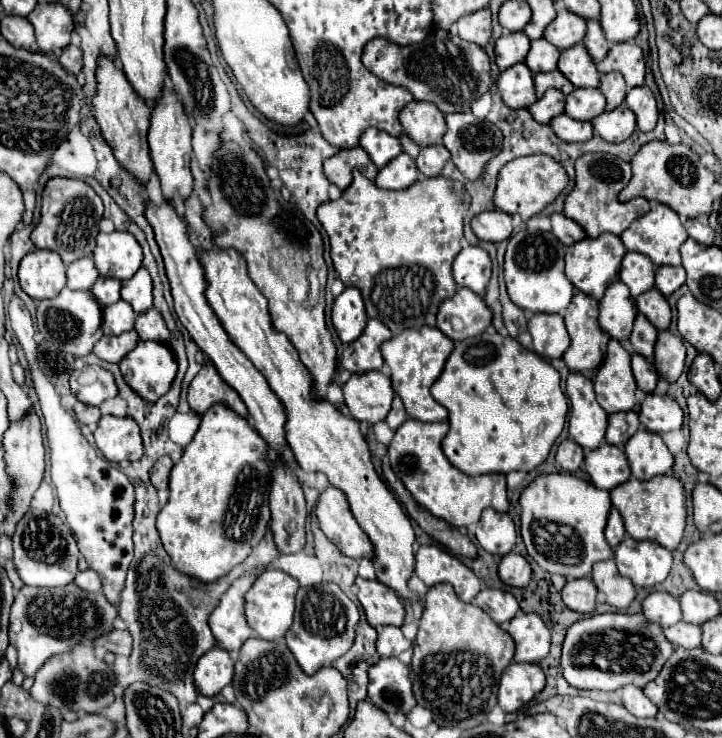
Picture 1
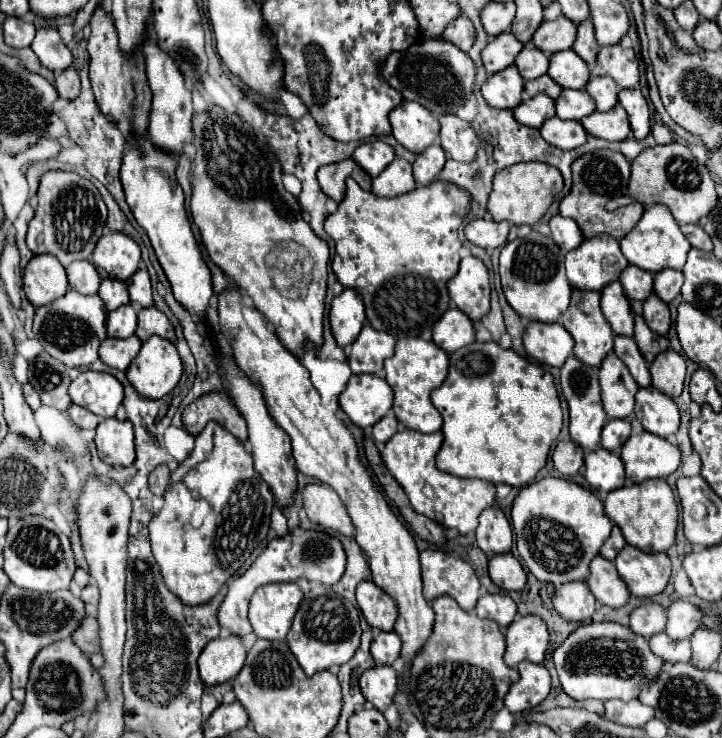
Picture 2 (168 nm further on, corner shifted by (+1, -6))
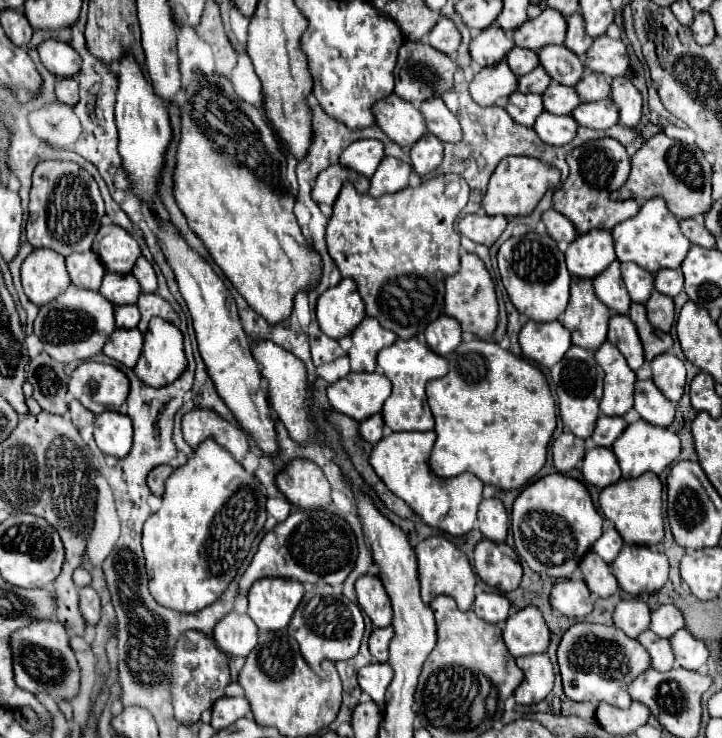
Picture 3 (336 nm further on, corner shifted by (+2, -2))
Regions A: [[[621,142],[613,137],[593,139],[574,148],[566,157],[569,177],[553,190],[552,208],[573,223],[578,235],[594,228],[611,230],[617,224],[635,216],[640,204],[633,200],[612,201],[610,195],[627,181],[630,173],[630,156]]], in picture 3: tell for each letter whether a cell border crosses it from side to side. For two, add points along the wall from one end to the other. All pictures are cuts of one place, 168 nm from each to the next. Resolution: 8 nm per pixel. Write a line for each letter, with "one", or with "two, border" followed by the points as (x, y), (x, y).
A: one

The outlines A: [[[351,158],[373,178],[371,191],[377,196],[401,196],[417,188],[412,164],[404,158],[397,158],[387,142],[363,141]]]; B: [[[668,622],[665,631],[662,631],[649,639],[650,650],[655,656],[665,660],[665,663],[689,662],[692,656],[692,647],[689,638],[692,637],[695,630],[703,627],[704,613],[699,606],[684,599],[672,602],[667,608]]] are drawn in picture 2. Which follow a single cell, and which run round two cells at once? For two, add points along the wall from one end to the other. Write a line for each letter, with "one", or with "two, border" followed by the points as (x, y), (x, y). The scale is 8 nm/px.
A: two, border (395, 156), (385, 167), (373, 178)
B: two, border (665, 631), (673, 639), (688, 639)

